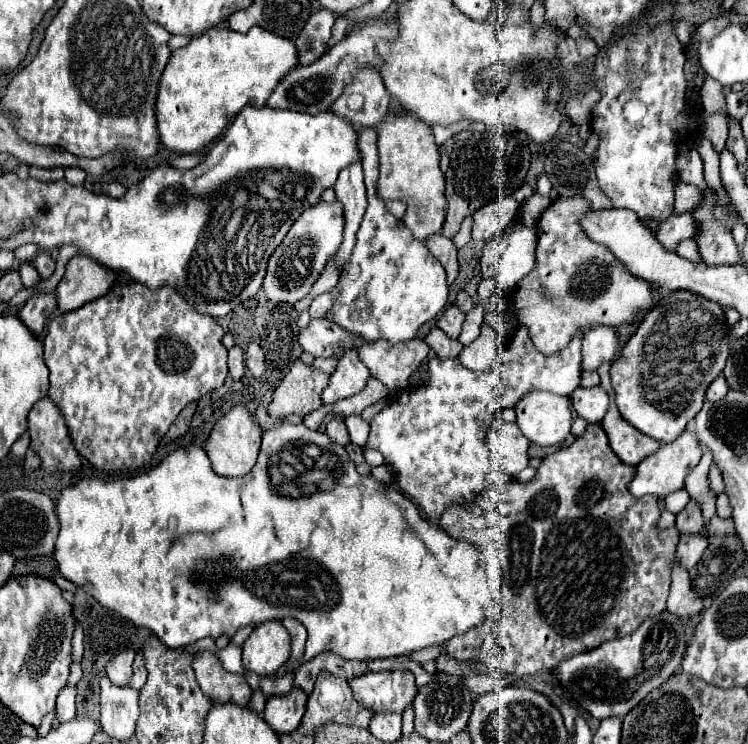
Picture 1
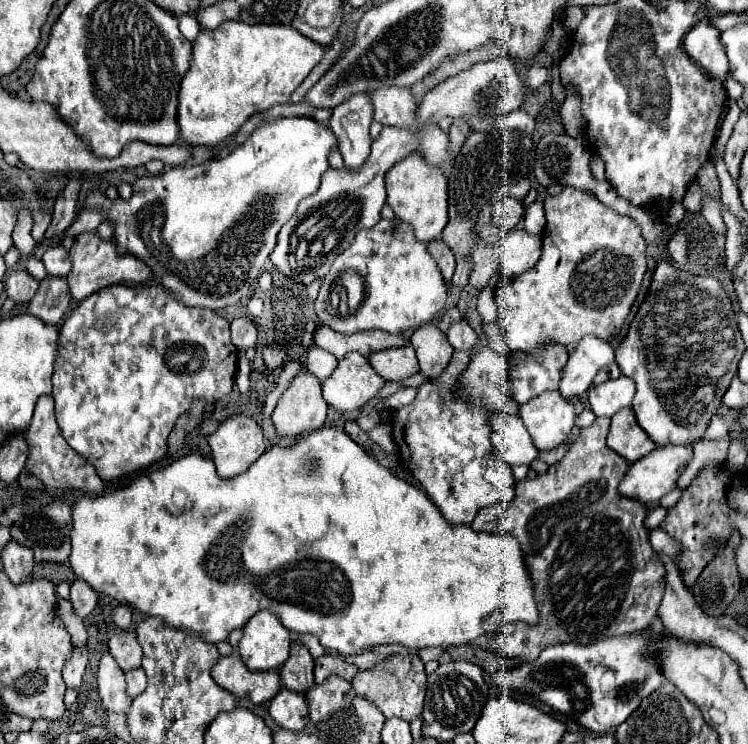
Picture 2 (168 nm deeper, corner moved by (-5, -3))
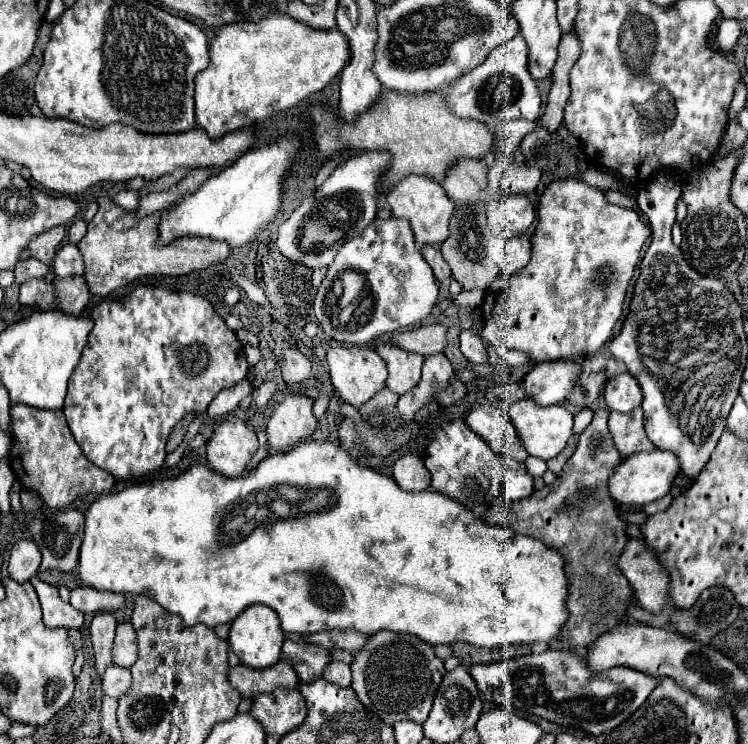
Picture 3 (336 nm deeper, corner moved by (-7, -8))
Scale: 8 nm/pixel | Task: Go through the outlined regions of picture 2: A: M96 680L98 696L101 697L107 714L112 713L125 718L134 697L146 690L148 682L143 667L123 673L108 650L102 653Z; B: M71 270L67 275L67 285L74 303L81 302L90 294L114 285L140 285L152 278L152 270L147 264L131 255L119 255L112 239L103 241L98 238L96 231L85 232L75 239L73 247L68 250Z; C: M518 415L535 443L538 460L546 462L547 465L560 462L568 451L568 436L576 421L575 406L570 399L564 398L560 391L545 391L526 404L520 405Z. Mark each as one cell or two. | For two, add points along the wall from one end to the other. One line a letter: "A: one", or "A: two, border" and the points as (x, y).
A: two, border (124, 673), (126, 691), (133, 697)
B: one
C: two, border (566, 444), (552, 447), (538, 451)

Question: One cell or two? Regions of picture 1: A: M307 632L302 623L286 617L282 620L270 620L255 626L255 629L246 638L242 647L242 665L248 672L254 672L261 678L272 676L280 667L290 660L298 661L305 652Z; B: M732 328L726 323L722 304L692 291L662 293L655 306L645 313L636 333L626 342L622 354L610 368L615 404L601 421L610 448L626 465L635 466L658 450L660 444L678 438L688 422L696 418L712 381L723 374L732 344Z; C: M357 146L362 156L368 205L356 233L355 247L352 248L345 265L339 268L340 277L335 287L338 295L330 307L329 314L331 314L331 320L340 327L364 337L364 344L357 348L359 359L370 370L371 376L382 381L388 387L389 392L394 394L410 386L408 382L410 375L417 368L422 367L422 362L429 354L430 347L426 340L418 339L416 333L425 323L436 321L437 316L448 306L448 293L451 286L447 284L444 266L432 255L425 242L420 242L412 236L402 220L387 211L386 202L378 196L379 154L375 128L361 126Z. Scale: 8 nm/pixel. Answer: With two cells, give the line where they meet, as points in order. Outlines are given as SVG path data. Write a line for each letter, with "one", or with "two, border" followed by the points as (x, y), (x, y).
A: two, border (281, 620), (280, 622), (289, 636), (290, 659)
B: two, border (616, 404), (622, 417), (627, 422), (661, 443)
C: two, border (415, 337), (397, 342), (389, 342), (385, 338), (367, 340), (365, 342)

